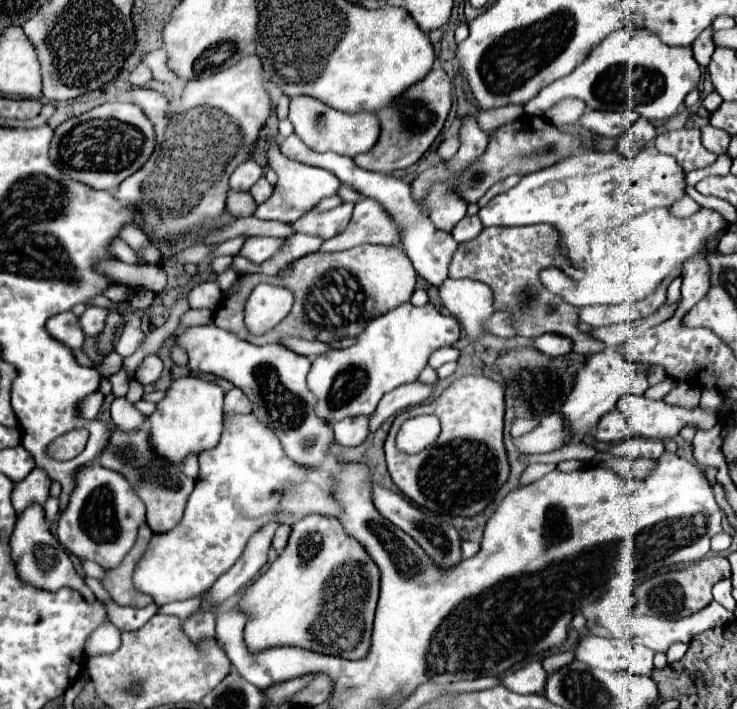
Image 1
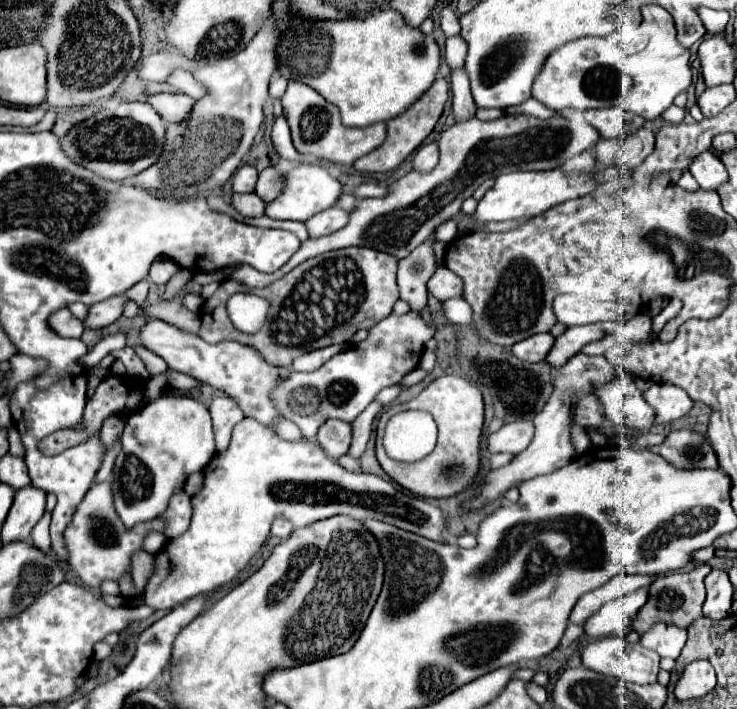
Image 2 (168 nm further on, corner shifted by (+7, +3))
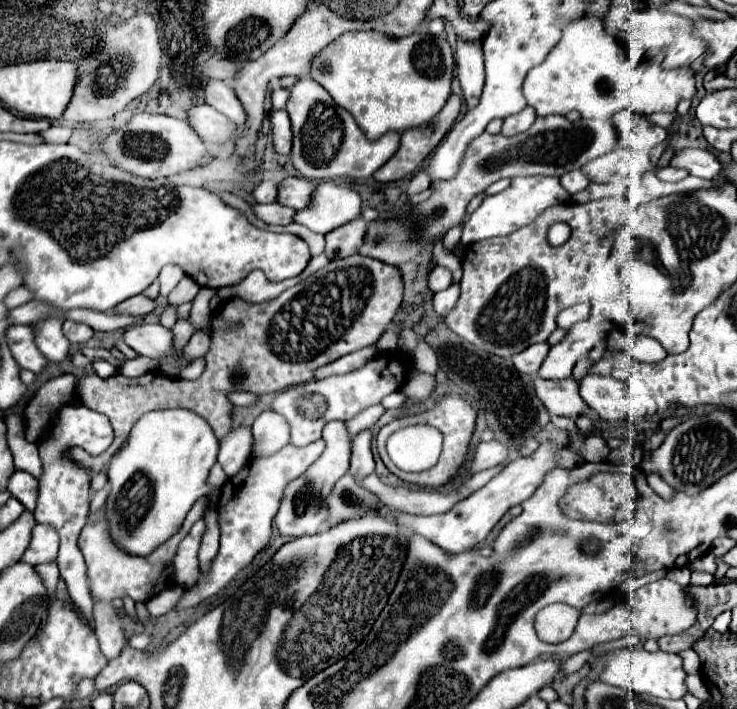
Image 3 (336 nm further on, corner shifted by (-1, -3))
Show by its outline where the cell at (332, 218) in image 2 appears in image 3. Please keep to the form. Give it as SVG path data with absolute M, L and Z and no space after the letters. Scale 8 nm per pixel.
M358 217L356 221L350 221L348 225L342 225L340 229L334 229L326 235L326 255L328 259L340 259L356 255L360 245L364 243L364 233L368 231L368 223Z

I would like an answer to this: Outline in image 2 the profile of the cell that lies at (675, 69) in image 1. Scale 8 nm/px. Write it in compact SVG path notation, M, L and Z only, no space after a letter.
M646 5L642 27L644 39L636 37L636 45L630 39L618 39L618 33L608 37L582 37L562 45L546 59L542 73L534 81L532 97L554 111L564 107L586 111L618 105L646 121L656 119L672 105L678 93L690 87L690 53L676 41L674 23L662 7Z

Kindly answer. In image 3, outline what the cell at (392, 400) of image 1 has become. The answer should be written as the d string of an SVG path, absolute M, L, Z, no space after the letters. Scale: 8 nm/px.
M362 431L354 441L352 441L352 459L350 459L350 475L356 477L356 481L362 481L370 473L374 473L374 457L370 451L370 431Z

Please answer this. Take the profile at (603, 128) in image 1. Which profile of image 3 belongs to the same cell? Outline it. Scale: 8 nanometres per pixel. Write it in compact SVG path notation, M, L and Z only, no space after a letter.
M620 111L612 117L612 123L618 129L620 145L632 147L632 149L652 149L666 141L668 131L664 127L658 127L650 123L644 115L632 113L632 111Z

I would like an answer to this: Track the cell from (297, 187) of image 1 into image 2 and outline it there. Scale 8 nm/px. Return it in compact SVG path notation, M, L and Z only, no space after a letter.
M300 163L298 169L290 169L288 173L284 173L284 191L280 191L280 195L266 205L266 213L272 219L292 219L292 221L306 221L308 217L332 207L338 197L340 197L342 185L328 175L328 171L324 167L320 167L318 163Z

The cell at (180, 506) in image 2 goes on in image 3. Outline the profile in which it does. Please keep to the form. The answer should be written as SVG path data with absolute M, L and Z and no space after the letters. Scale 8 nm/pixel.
M196 521L190 529L188 537L180 543L178 555L176 555L176 583L182 587L192 587L200 577L200 565L198 565L198 549L202 535L206 531L204 521Z

